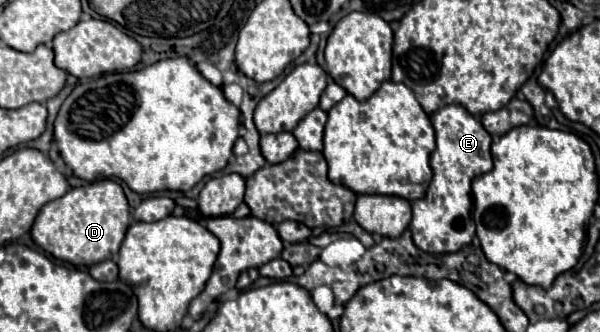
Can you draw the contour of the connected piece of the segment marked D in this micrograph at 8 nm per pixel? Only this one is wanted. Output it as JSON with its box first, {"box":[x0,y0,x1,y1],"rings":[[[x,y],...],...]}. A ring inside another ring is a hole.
{"box":[31,180,129,266],"rings":[[[97,180],[81,188],[71,188],[65,196],[45,204],[37,214],[37,220],[33,222],[31,238],[39,248],[43,248],[45,252],[59,260],[71,262],[75,266],[91,266],[101,260],[111,260],[117,256],[127,228],[129,228],[129,204],[123,194],[123,188],[115,180]]]}

